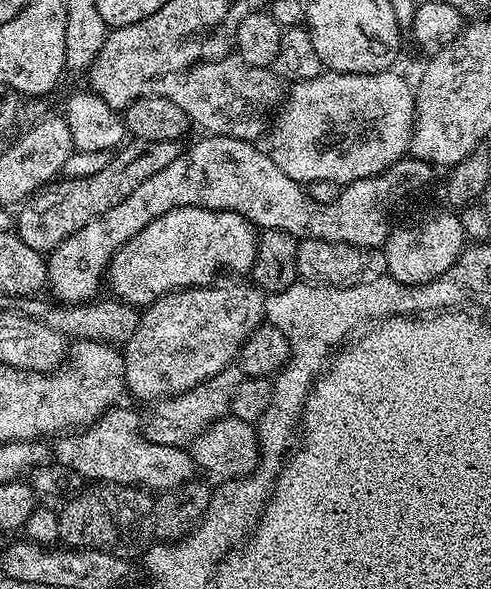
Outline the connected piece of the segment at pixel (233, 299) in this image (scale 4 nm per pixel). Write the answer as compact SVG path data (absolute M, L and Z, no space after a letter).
M251 283L232 284L229 288L216 288L217 286L205 286L203 288L183 288L180 292L171 292L162 298L158 298L154 303L149 304L147 308L140 312L140 325L132 337L128 339L127 344L123 345L124 354L124 382L129 393L133 392L140 400L152 400L159 402L170 396L181 396L183 392L189 392L191 388L197 388L198 385L214 378L222 370L229 368L239 357L242 346L252 334L257 326L265 323L266 313L264 310L265 293Z

